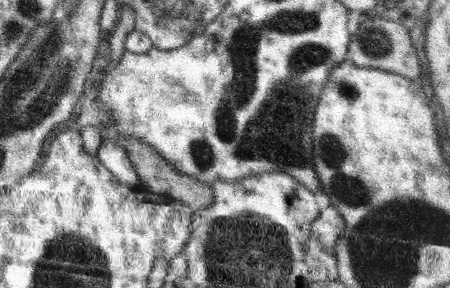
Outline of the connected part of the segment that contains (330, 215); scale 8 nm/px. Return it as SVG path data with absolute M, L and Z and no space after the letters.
M330 205L321 209L318 217L311 223L312 233L326 251L334 251L344 231L344 218Z

